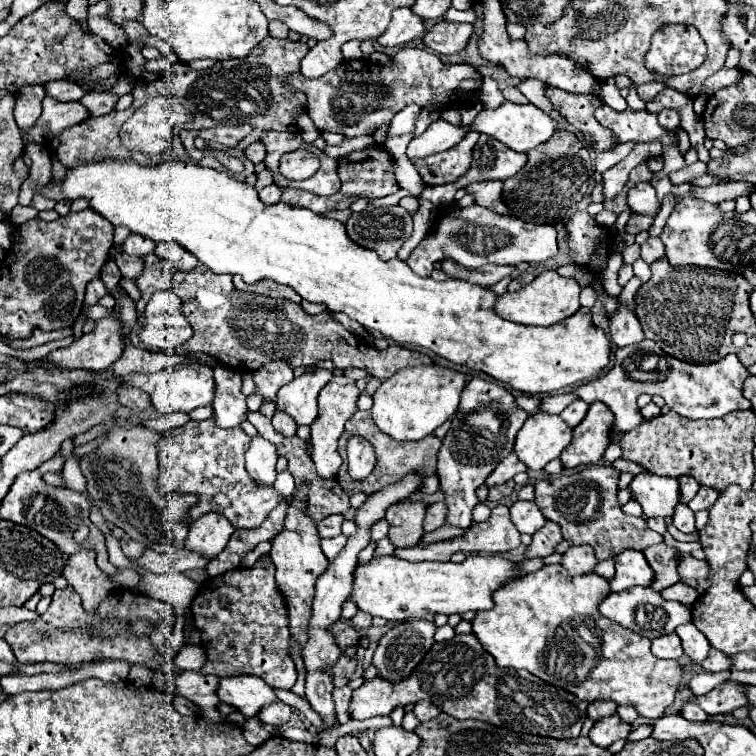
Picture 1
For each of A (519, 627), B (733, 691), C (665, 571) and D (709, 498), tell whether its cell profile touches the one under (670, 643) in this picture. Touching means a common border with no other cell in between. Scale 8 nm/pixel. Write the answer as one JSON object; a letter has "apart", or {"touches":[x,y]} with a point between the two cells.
{"A":{"touches":[659,657]},"B":"apart","C":"apart","D":"apart"}

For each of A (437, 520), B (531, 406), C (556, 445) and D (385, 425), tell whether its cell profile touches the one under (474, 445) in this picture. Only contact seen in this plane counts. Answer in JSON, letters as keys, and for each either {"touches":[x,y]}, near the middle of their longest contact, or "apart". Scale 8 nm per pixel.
{"A":{"touches":[446,512]},"B":{"touches":[521,407]},"C":{"touches":[518,432]},"D":{"touches":[459,402]}}

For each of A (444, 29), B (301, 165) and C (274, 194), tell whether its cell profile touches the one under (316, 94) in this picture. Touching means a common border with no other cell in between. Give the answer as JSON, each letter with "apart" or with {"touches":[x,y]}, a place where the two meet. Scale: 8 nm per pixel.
{"A":{"touches":[433,52]},"B":"apart","C":"apart"}

